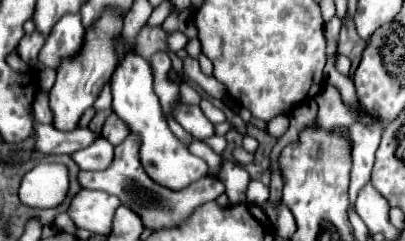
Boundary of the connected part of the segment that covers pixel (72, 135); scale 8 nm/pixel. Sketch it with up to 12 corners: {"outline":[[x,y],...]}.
{"outline":[[50,124],[36,128],[36,150],[74,154],[90,146],[98,132],[78,128],[58,132]]}

